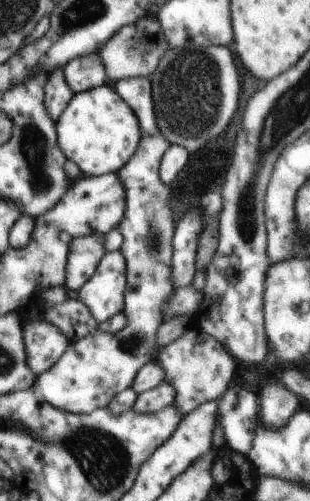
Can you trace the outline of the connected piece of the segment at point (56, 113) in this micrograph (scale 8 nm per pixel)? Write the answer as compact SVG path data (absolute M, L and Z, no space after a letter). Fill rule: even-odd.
M62 69L50 73L43 87L45 92L44 106L50 118L56 122L72 100L72 89L68 86Z

